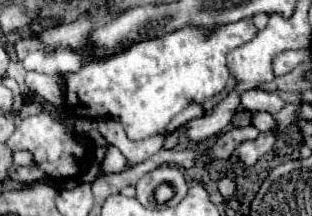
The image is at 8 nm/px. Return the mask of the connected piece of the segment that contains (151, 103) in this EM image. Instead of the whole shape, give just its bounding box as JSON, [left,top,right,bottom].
[64,20,258,140]

